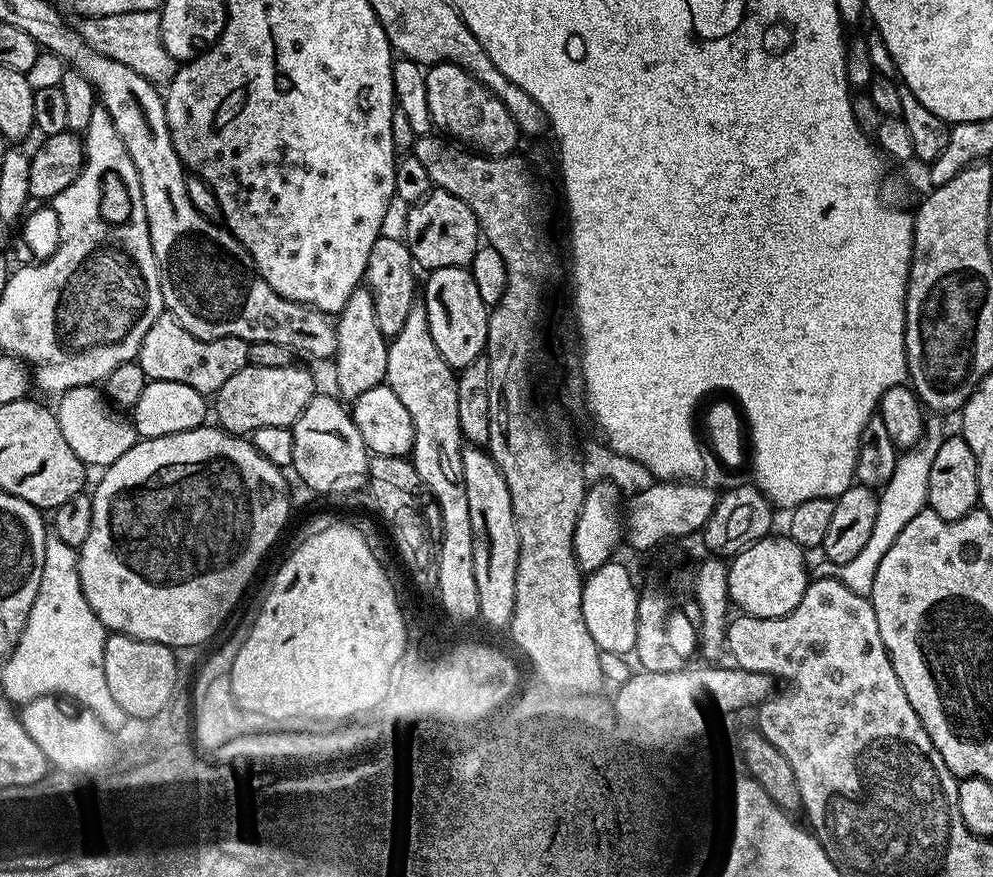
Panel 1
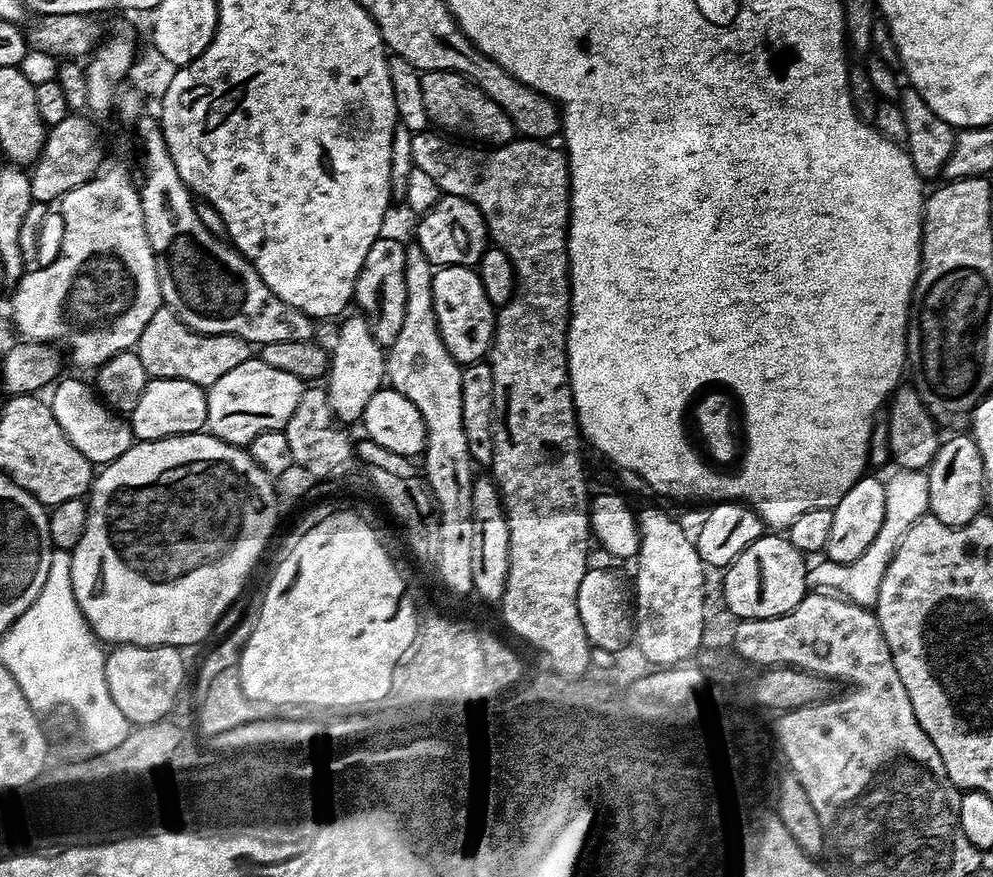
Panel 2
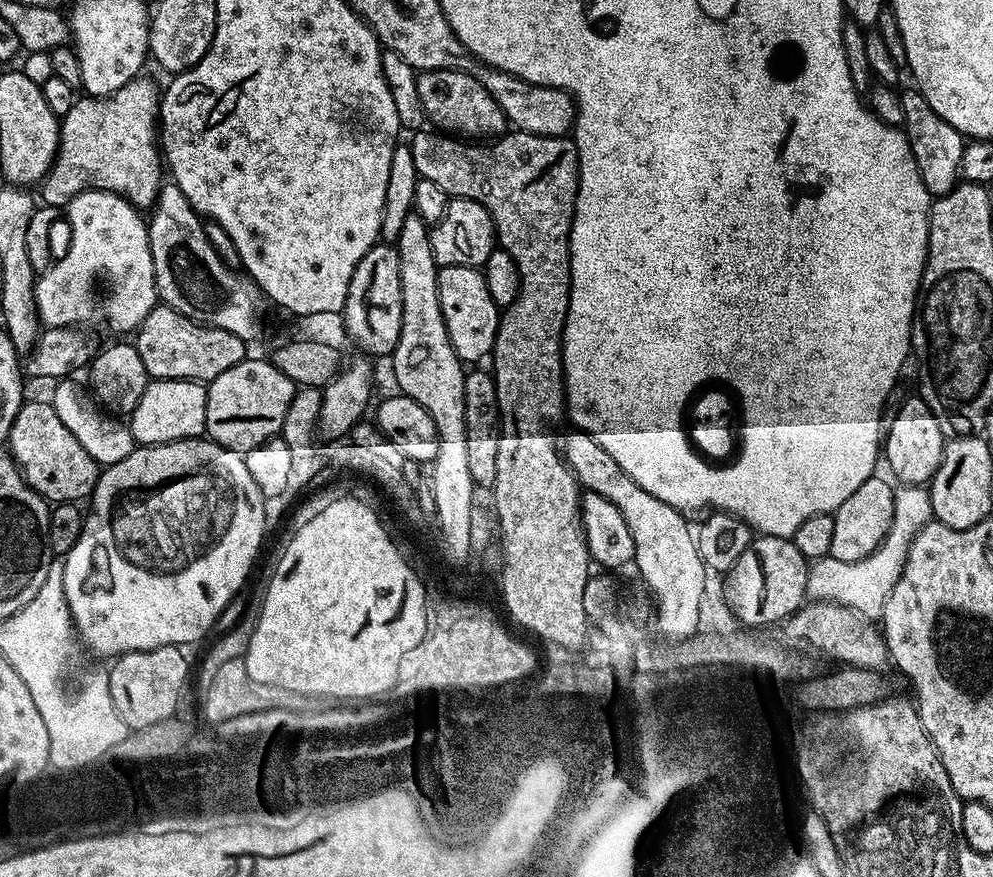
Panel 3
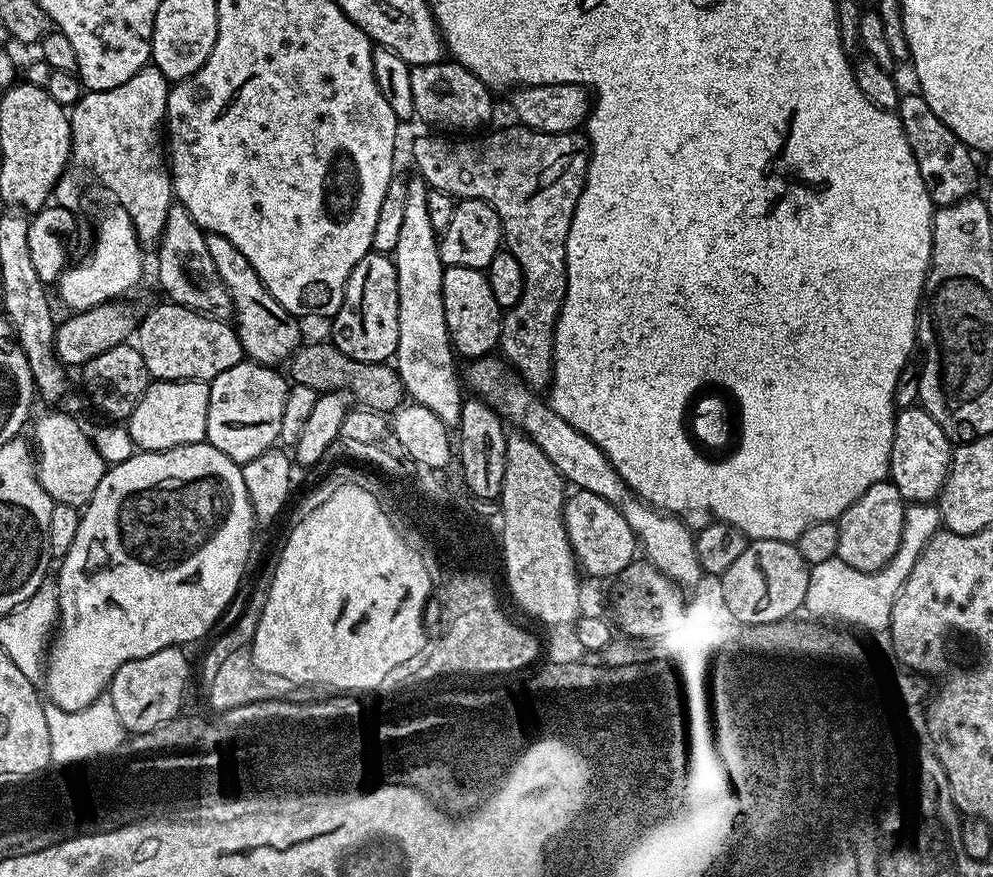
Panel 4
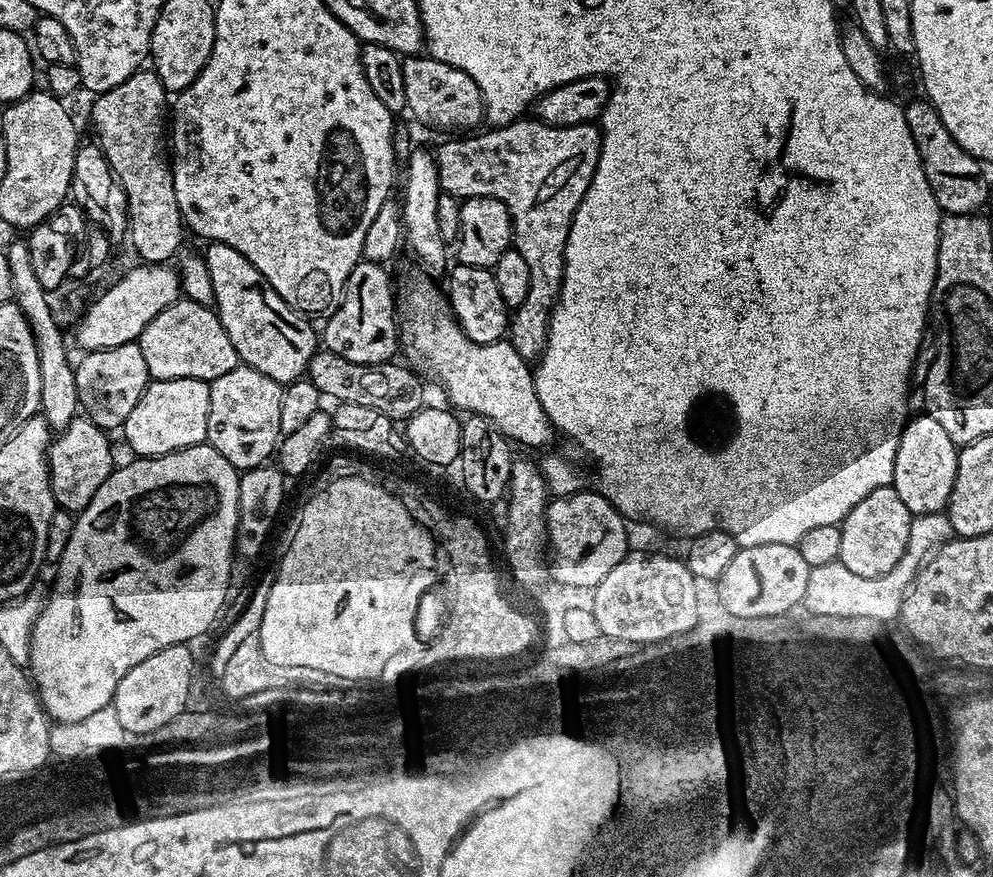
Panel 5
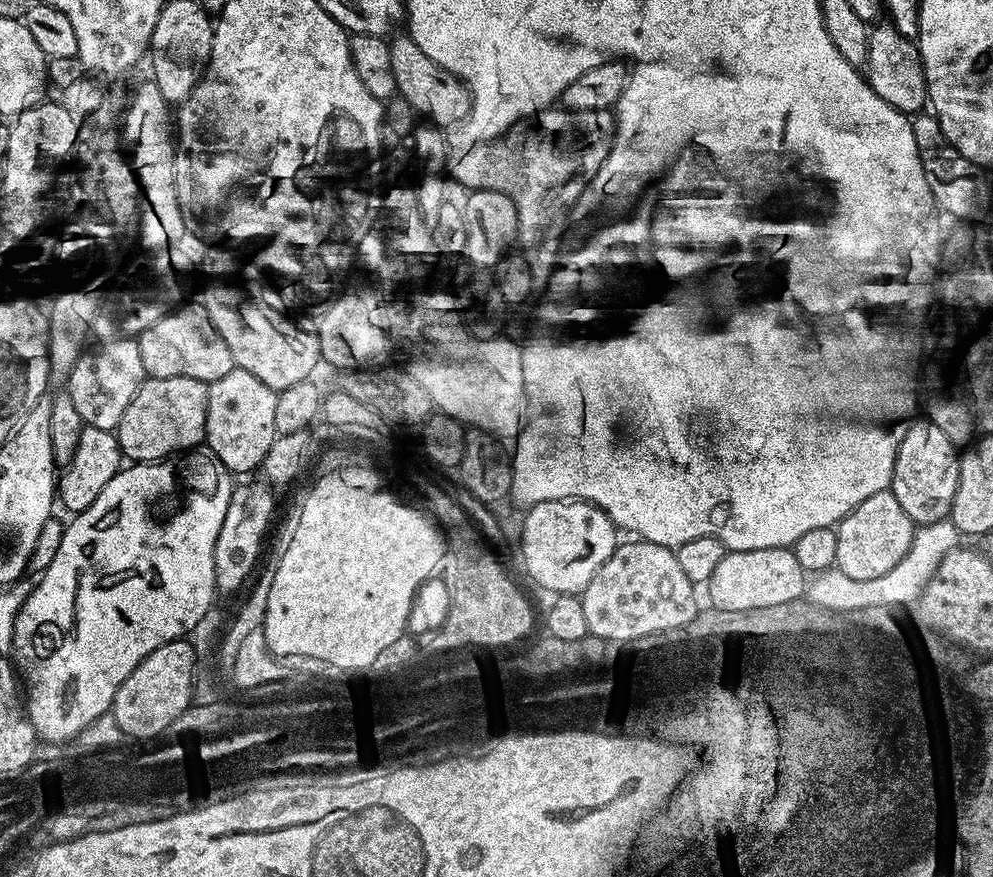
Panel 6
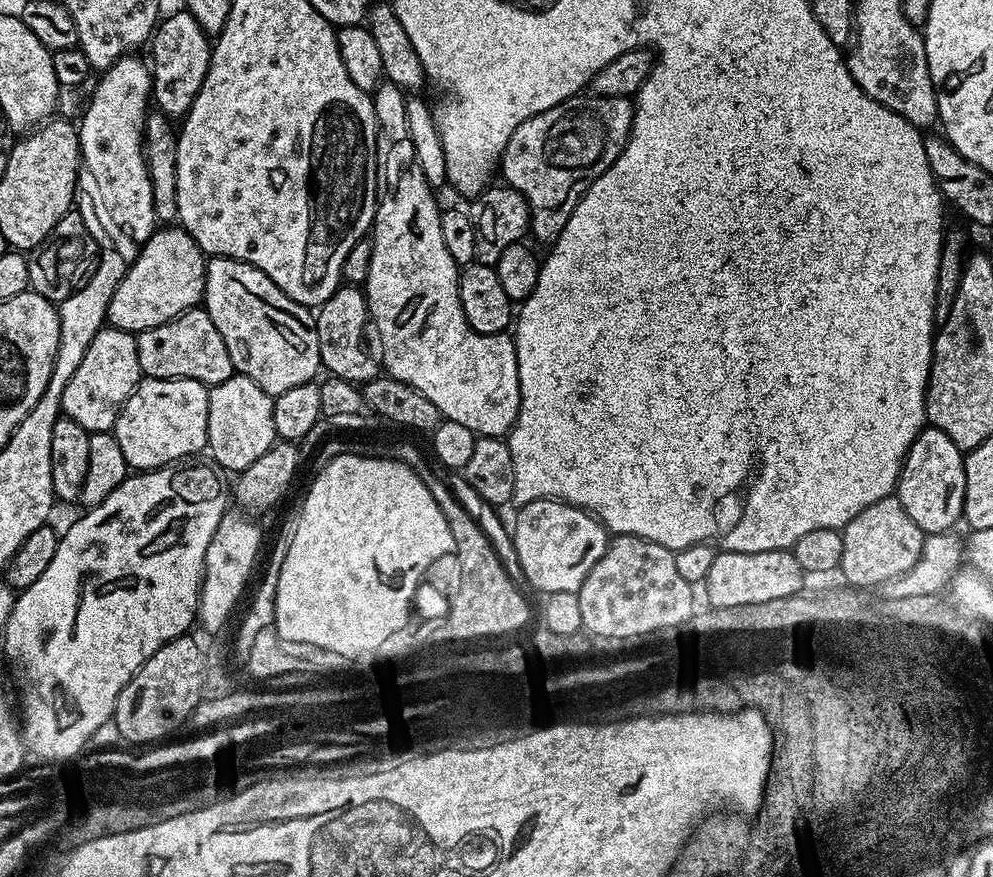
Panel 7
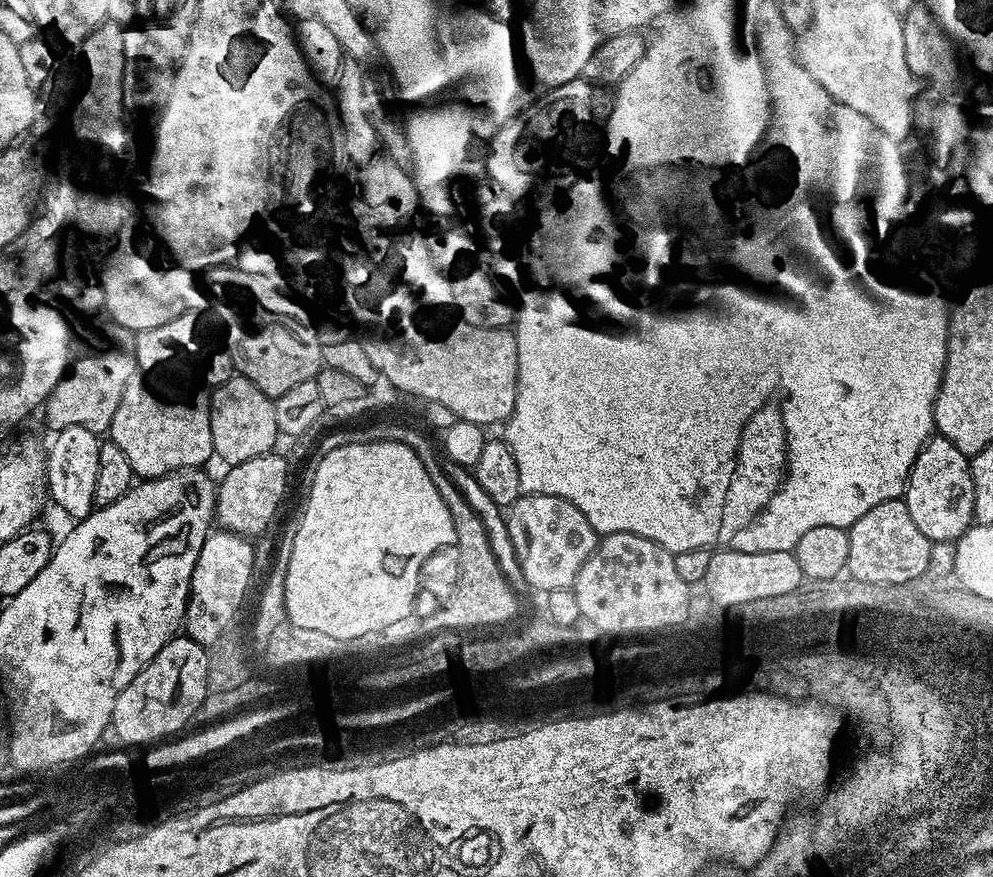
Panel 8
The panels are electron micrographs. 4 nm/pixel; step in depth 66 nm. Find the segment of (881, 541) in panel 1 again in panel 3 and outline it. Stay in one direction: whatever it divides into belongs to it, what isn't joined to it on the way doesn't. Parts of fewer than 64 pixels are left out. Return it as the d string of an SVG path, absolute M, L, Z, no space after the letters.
M910 484L896 488L894 518L886 538L866 558L858 562L838 562L838 558L826 555L821 560L811 561L806 578L805 597L809 601L829 600L842 606L850 606L866 617L883 617L886 598L898 582L906 566L912 540L933 519L932 493L927 487Z

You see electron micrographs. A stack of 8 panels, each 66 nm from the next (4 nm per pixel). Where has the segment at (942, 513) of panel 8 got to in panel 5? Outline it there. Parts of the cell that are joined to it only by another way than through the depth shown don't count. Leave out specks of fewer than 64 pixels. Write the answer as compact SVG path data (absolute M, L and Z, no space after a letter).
M927 414L913 415L905 424L900 439L896 441L896 457L894 470L890 473L890 486L898 490L898 498L906 505L906 510L912 512L913 517L943 512L948 507L950 490L954 490L954 478L958 470L958 445L942 430L939 422L934 422Z

